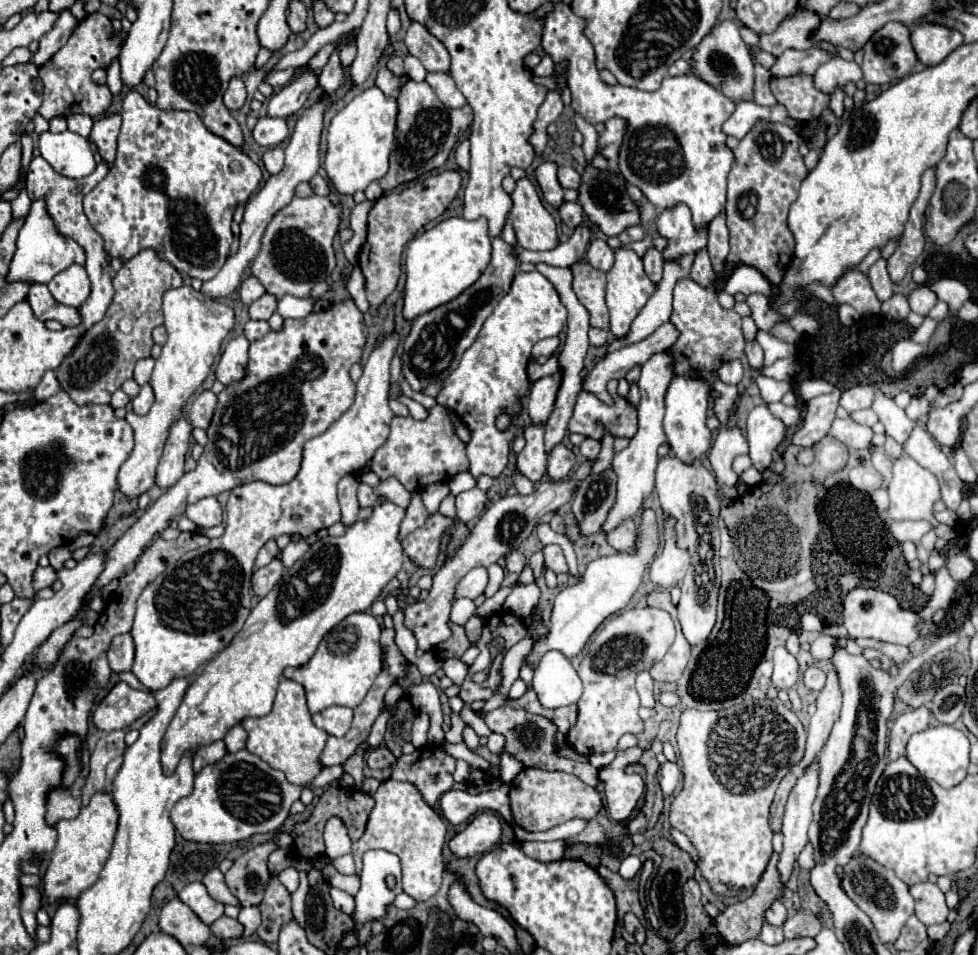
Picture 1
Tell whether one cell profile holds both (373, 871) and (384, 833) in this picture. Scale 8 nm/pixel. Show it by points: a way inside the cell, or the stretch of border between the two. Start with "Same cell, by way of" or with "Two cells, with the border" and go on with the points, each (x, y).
Two cells, with the border (364, 854), (367, 851), (376, 850), (396, 854), (397, 859), (400, 859), (401, 864), (401, 887), (403, 891)

